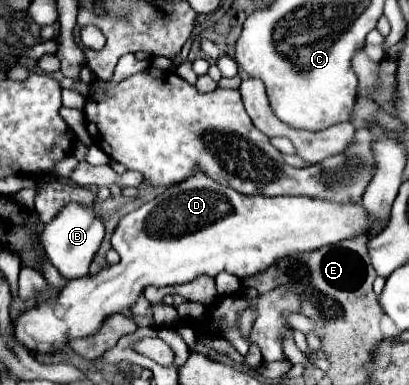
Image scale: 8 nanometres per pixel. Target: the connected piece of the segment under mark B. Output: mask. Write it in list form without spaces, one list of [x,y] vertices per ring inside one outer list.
[[[80,204],[66,206],[66,210],[62,210],[58,214],[58,218],[54,218],[50,224],[46,224],[40,234],[42,246],[44,246],[50,262],[58,268],[58,272],[64,280],[74,280],[74,278],[88,274],[88,266],[90,266],[96,250],[100,248],[102,238],[104,238],[104,224],[98,216],[98,210],[84,208]]]

